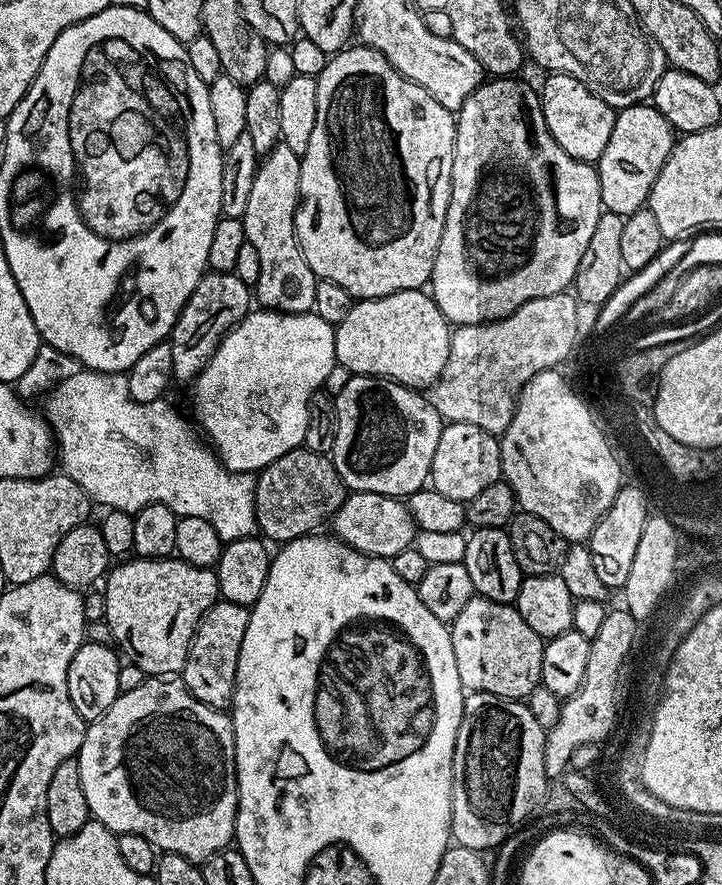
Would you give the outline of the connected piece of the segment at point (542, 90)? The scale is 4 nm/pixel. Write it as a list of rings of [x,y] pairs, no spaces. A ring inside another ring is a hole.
[[[553,72],[543,78],[544,85],[539,85],[538,88],[540,109],[554,142],[558,142],[558,146],[562,146],[562,150],[566,150],[570,158],[585,162],[599,161],[602,150],[606,150],[606,142],[610,142],[617,109],[602,102],[598,94],[591,92],[570,74]]]

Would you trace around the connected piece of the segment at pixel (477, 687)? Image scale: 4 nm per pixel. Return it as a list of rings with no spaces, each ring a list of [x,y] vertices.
[[[475,595],[462,606],[462,614],[451,620],[450,631],[458,678],[468,692],[485,692],[523,701],[535,688],[541,687],[545,641],[526,626],[522,614],[518,614],[513,605]]]

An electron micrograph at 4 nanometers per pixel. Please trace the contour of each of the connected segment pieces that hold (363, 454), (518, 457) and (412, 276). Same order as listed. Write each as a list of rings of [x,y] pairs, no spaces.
[[[349,375],[346,386],[334,397],[336,437],[330,457],[345,489],[407,498],[429,483],[438,438],[442,438],[445,421],[434,410],[431,399],[423,391],[407,388],[383,376]]]
[[[556,370],[539,372],[530,378],[520,393],[514,418],[499,437],[500,470],[503,479],[512,487],[515,503],[523,511],[542,518],[542,522],[546,522],[546,526],[554,529],[565,542],[584,542],[594,526],[598,526],[602,514],[610,510],[610,502],[614,502],[622,487],[622,460],[619,455],[610,454],[610,448],[605,448],[604,440],[600,440],[600,433],[593,427],[584,407],[566,385],[560,384],[559,374]]]
[[[363,46],[345,47],[329,59],[326,70],[316,77],[318,86],[318,118],[310,134],[310,146],[300,157],[300,204],[296,207],[296,237],[304,255],[304,261],[317,278],[338,282],[357,301],[373,300],[408,288],[423,289],[432,279],[434,258],[438,254],[438,242],[442,242],[442,230],[446,222],[446,210],[450,206],[452,171],[454,170],[454,146],[456,145],[456,116],[446,106],[434,102],[422,86],[410,82],[378,50]]]

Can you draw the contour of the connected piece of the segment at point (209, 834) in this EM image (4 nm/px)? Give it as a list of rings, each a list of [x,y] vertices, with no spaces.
[[[146,678],[142,686],[137,686],[135,690],[121,692],[119,698],[110,706],[110,710],[106,710],[97,720],[91,721],[85,727],[84,741],[75,759],[78,762],[78,770],[82,774],[82,794],[86,794],[86,806],[91,819],[102,822],[102,826],[106,826],[111,832],[142,834],[142,838],[149,840],[161,853],[182,854],[182,858],[197,862],[208,860],[213,854],[221,852],[233,843],[236,835],[238,786],[236,785],[236,747],[232,721],[227,711],[211,708],[198,702],[188,693],[188,689],[179,679]]]

